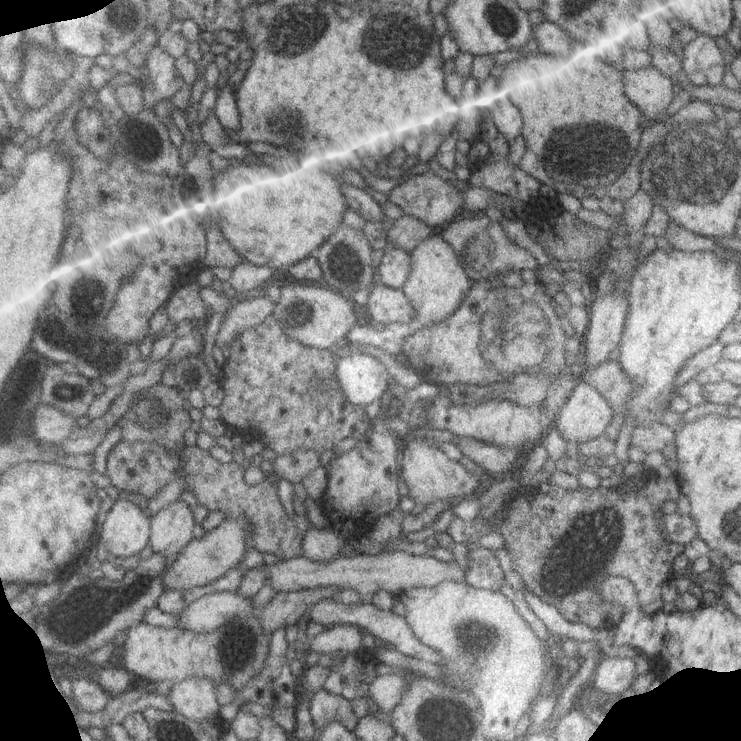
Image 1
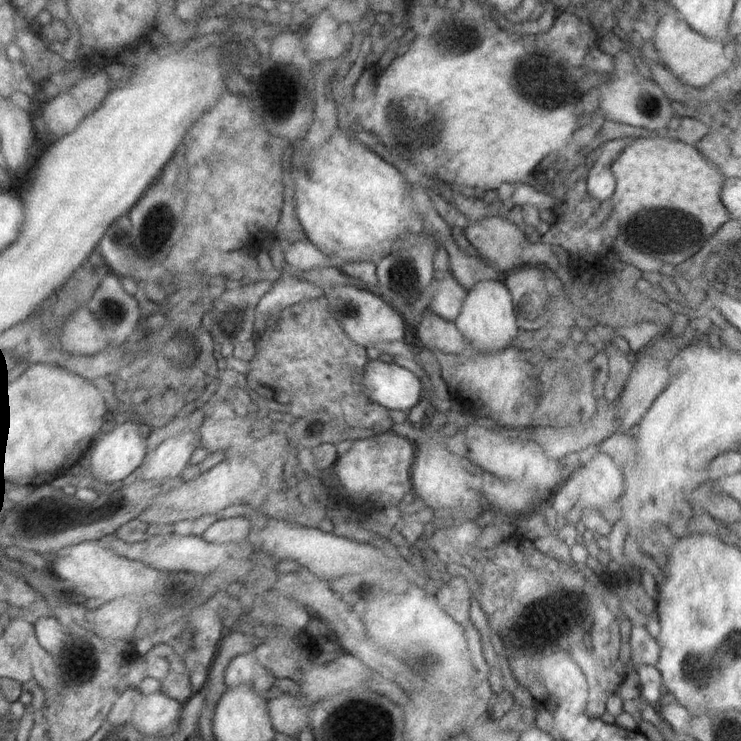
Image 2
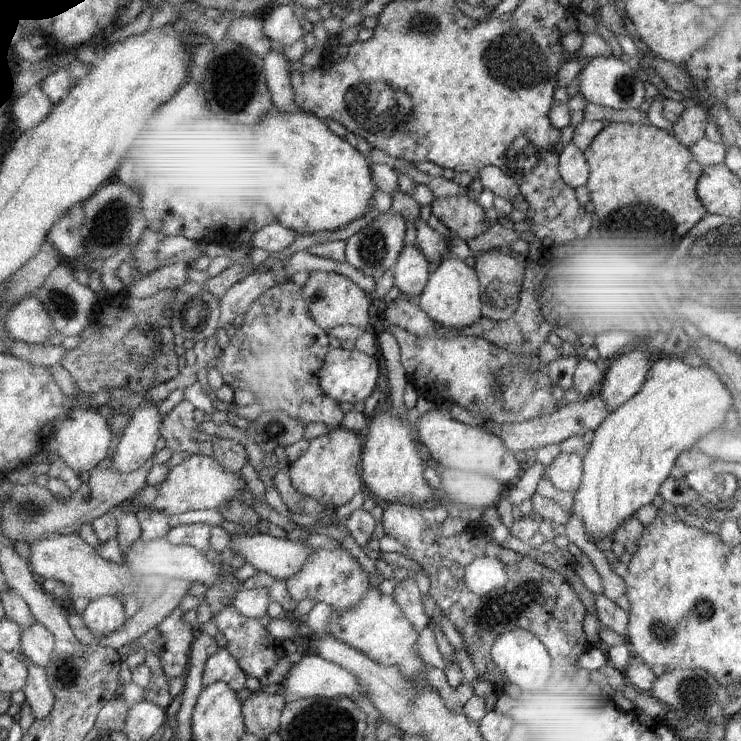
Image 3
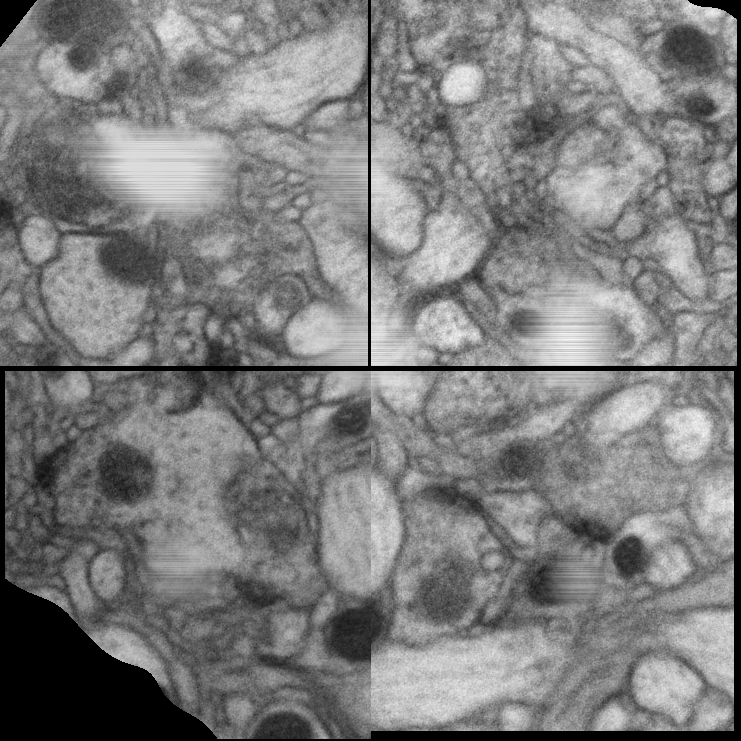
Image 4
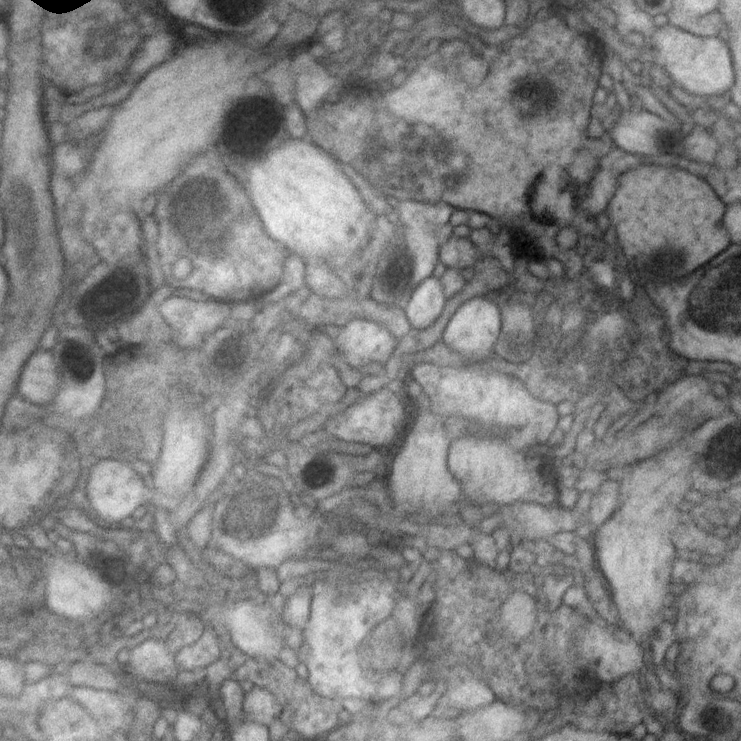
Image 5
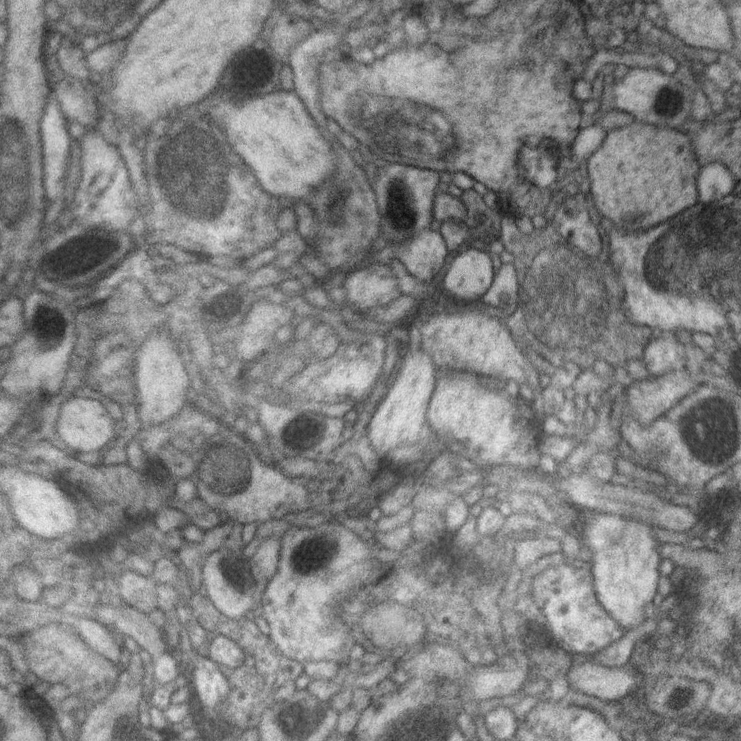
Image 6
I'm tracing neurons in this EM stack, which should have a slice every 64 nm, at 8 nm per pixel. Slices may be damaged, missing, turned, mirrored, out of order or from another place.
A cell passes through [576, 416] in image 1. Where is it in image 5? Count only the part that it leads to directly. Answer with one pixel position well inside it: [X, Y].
[605, 501]

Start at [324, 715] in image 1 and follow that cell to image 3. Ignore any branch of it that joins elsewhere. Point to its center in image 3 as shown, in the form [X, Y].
[222, 667]

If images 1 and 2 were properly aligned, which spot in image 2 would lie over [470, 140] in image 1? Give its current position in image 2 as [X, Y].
[559, 197]

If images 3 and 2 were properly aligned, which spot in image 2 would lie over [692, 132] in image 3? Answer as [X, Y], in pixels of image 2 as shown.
[720, 148]

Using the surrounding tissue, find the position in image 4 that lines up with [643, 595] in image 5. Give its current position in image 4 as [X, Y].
[352, 19]

